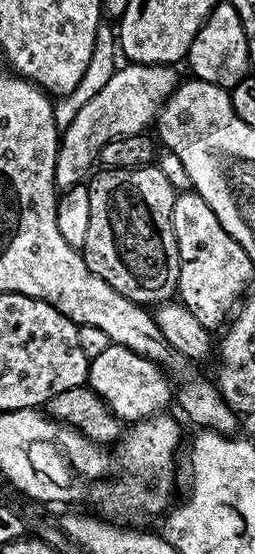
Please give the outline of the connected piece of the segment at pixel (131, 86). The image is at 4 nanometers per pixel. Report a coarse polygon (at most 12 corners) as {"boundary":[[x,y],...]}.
{"boundary":[[118,66],[60,132],[58,188],[84,184],[103,145],[140,135],[179,82]]}

